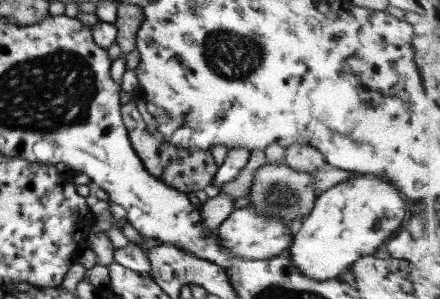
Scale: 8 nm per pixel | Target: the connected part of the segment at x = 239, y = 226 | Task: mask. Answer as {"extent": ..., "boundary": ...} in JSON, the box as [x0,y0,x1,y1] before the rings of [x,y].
{"extent":[215,206,292,260],"boundary":[[[252,206],[234,209],[228,218],[215,230],[221,247],[234,259],[266,260],[285,254],[292,238],[290,226],[281,218],[270,218],[268,214],[258,214]]]}

